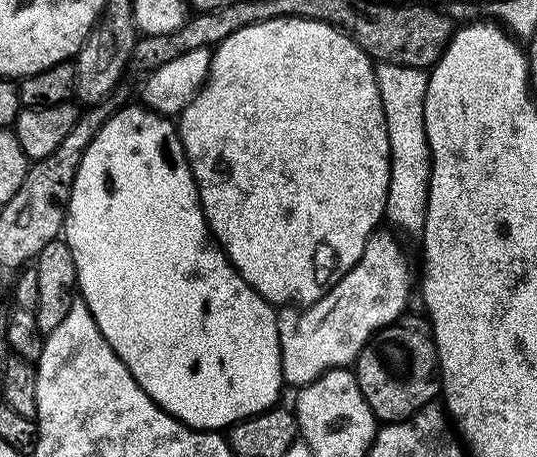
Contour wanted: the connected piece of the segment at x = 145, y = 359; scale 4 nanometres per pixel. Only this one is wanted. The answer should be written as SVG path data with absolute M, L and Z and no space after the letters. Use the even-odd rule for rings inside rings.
M145 106L122 107L115 110L94 139L88 144L74 174L70 199L65 210L64 238L68 249L72 249L72 261L76 265L76 287L86 298L85 310L92 313L100 333L112 345L116 357L124 361L128 373L152 397L157 407L164 408L174 419L179 419L187 427L200 431L217 432L218 427L229 428L241 419L249 419L261 411L269 411L279 402L278 394L284 388L282 378L282 348L278 346L278 316L275 308L257 295L243 279L238 276L230 260L217 246L209 247L198 240L198 223L192 216L186 215L186 203L198 203L198 186L194 184L194 174L181 158L177 146L166 148L166 138L173 136L175 124L165 115L159 115Z

